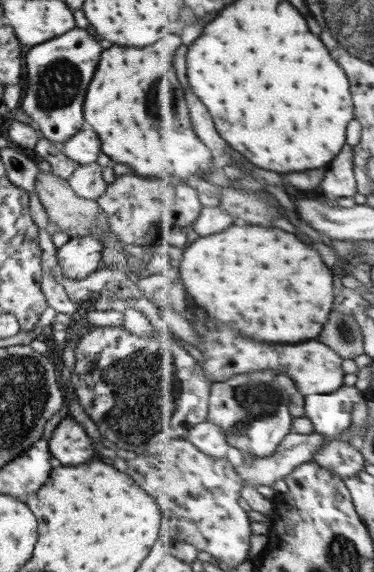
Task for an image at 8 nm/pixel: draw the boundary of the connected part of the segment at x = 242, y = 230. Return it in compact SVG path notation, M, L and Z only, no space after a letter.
M229 226L223 233L209 237L183 238L177 265L182 278L181 288L193 306L201 305L211 317L239 329L243 335L269 343L301 343L315 340L323 332L334 309L333 273L323 263L321 255L305 245L297 235L277 227Z

